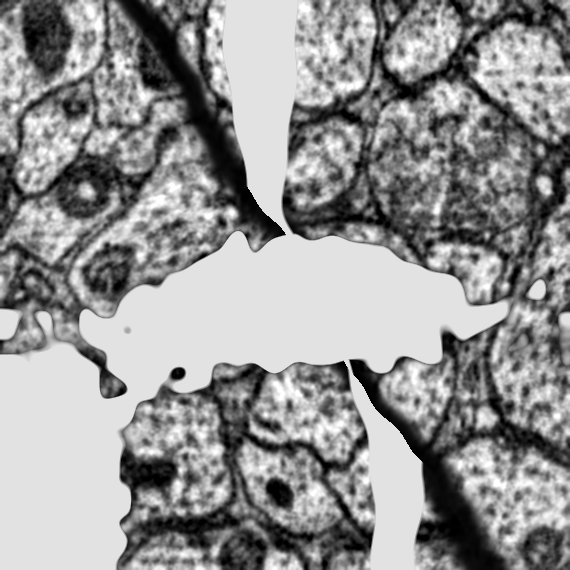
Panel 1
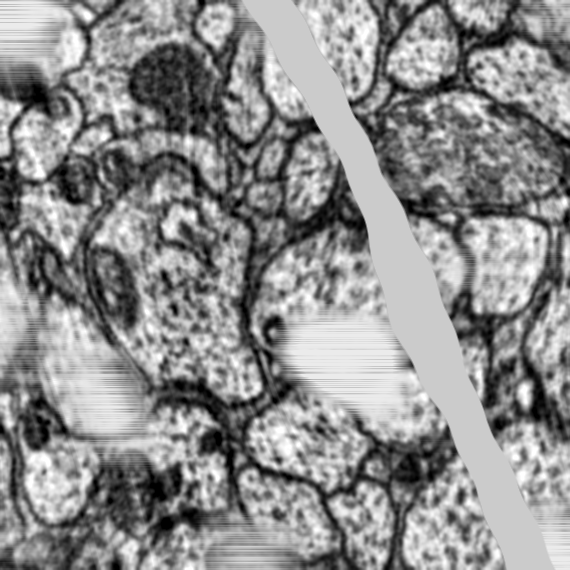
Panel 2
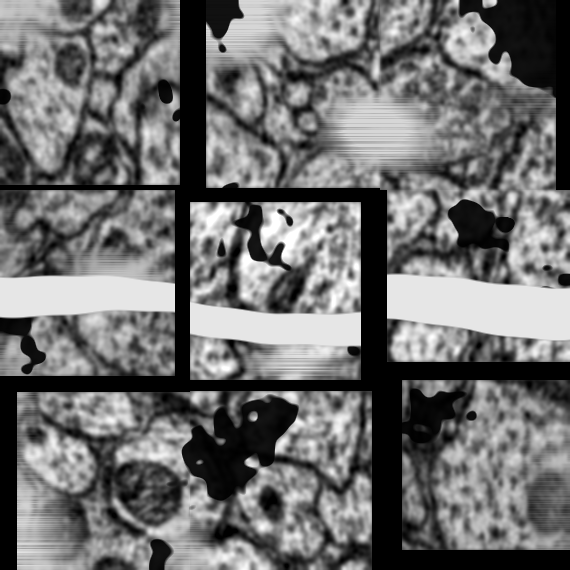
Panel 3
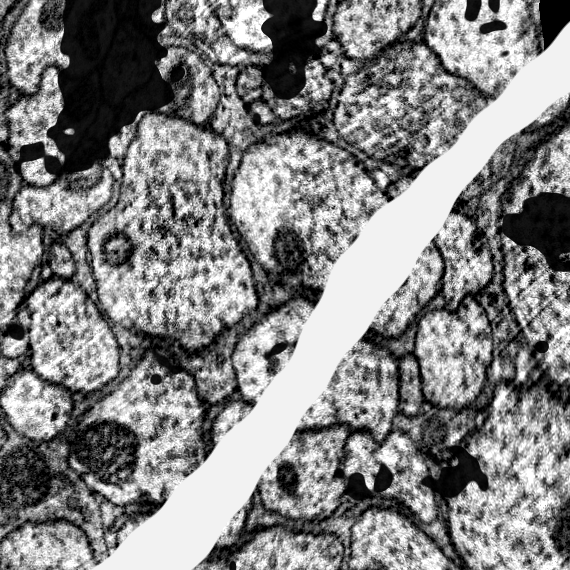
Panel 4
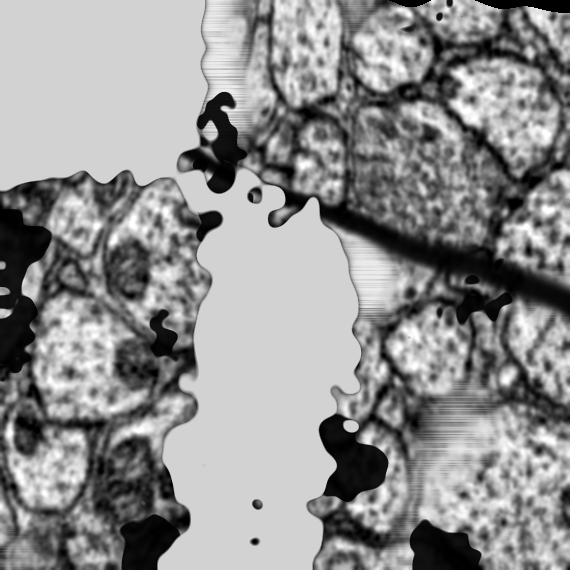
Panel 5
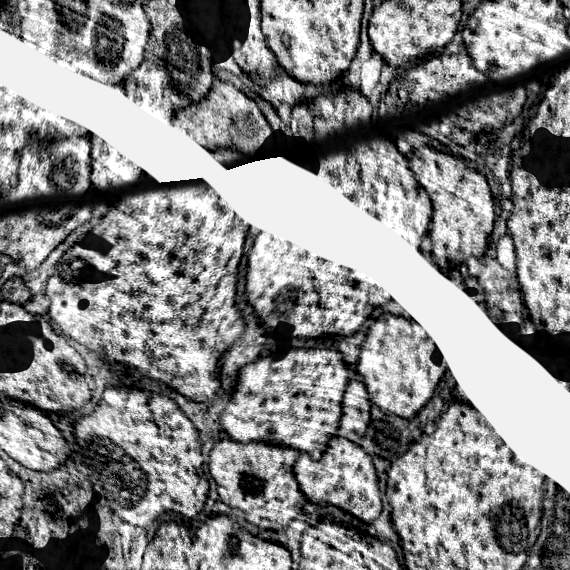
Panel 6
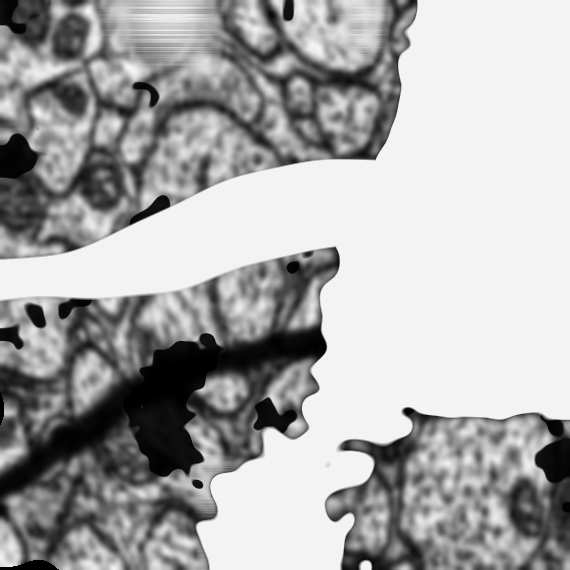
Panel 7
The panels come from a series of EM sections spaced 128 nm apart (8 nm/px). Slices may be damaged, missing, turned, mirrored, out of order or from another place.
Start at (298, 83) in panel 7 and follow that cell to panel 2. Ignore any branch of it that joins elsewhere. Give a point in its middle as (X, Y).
(272, 162)

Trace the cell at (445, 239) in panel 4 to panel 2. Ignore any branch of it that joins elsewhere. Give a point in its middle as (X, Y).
(513, 251)

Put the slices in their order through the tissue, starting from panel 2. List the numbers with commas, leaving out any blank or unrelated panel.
2, 5, 1, 7, 6, 3, 4

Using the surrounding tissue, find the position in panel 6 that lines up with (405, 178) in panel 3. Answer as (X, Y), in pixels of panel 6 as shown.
(413, 147)

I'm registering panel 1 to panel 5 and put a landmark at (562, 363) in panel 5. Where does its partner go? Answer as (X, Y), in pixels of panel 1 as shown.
(544, 399)

